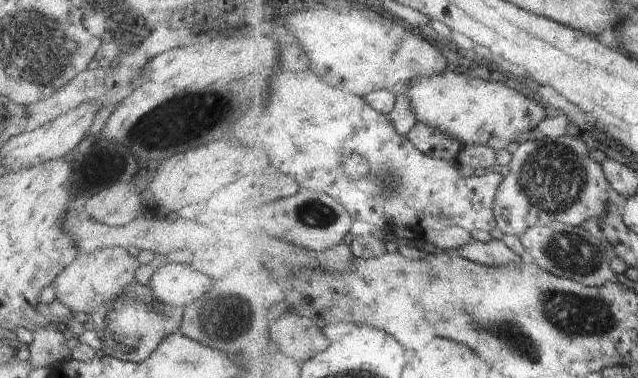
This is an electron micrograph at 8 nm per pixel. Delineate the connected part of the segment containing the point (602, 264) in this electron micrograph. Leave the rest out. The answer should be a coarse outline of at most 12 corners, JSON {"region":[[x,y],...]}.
{"region":[[560,220],[521,236],[528,259],[586,286],[618,281],[611,243]]}

